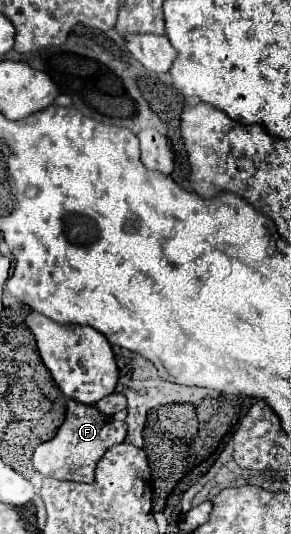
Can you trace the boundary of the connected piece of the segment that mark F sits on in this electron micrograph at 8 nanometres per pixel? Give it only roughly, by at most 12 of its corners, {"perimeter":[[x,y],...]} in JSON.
{"perimeter":[[68,401],[64,423],[34,449],[46,477],[90,483],[126,437],[124,421]]}

